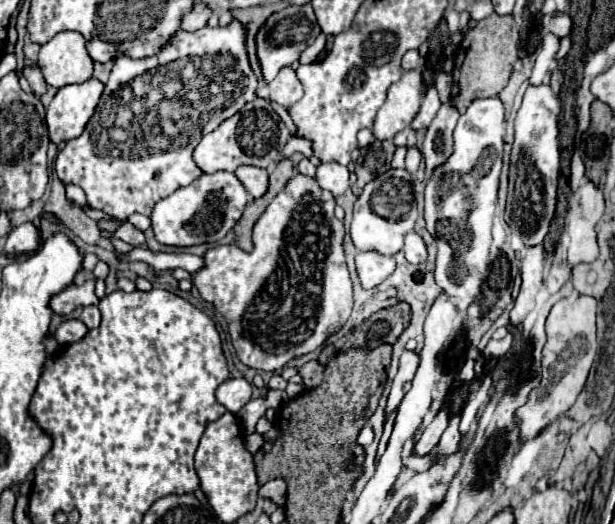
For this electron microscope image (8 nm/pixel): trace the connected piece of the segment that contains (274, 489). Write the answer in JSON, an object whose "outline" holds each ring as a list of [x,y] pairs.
{"outline":[[[275,478],[259,488],[259,496],[269,498],[269,500],[277,502],[279,506],[283,506],[285,504],[285,490],[287,490],[287,484],[281,478]]]}

